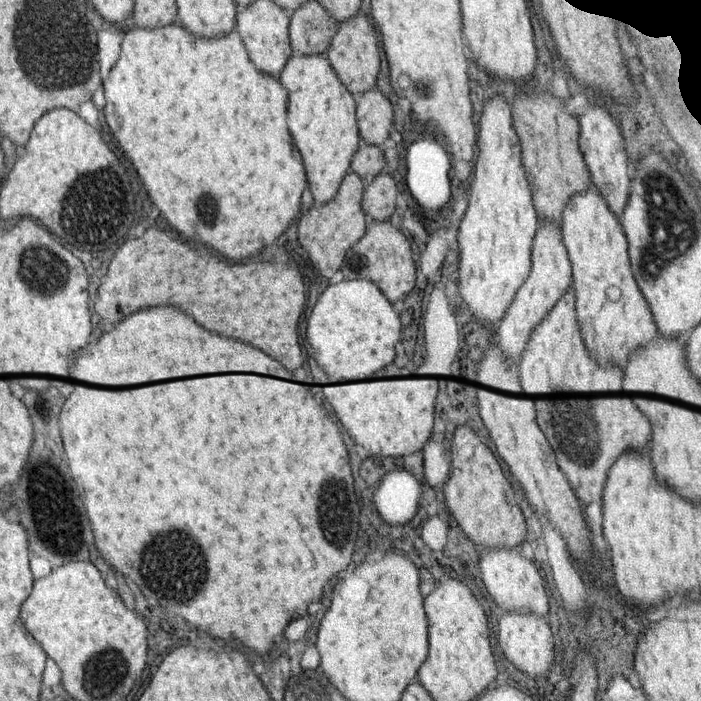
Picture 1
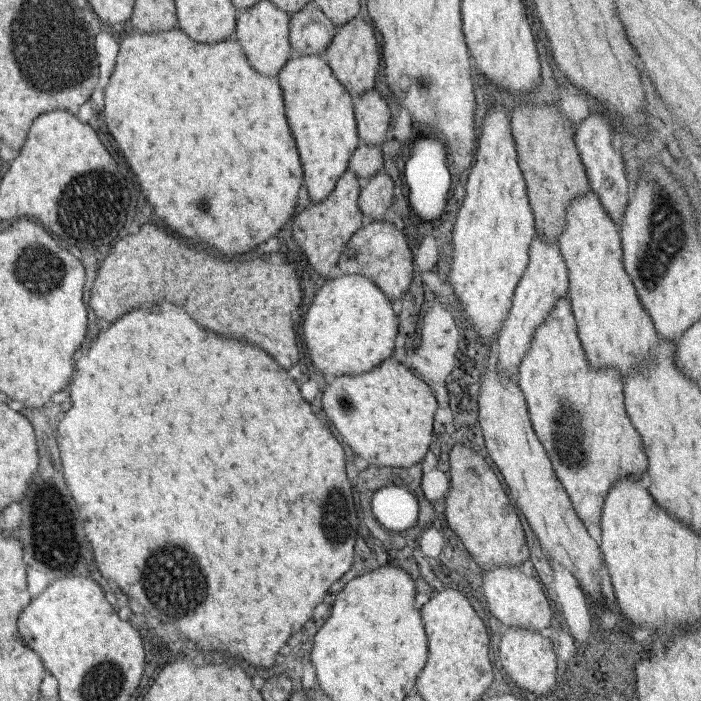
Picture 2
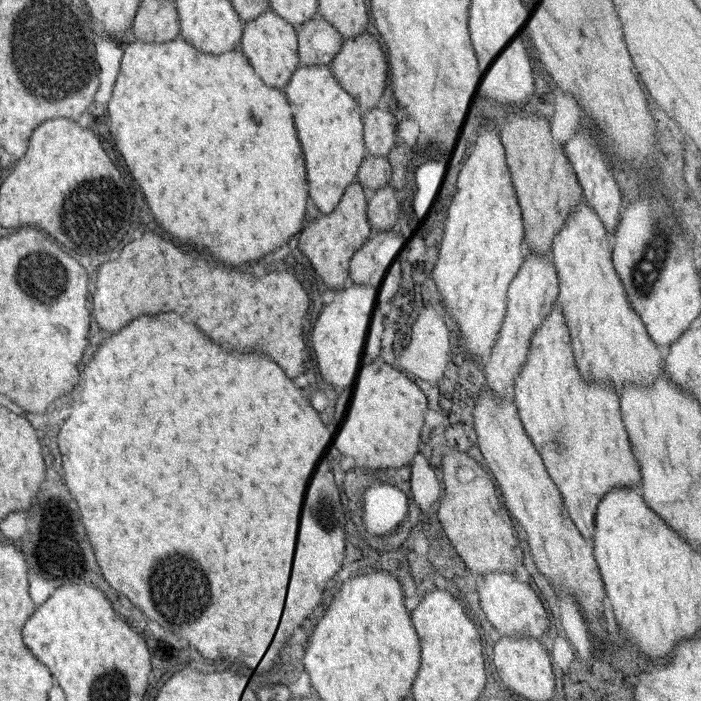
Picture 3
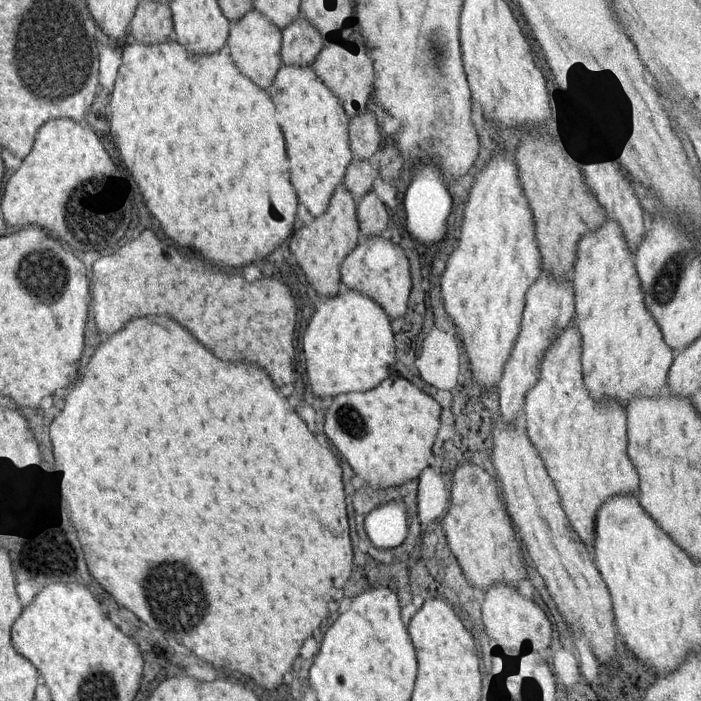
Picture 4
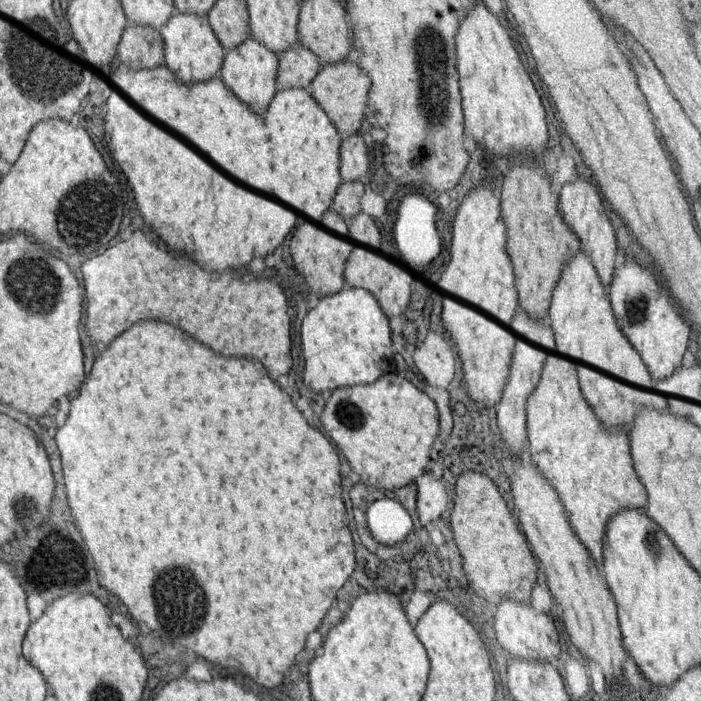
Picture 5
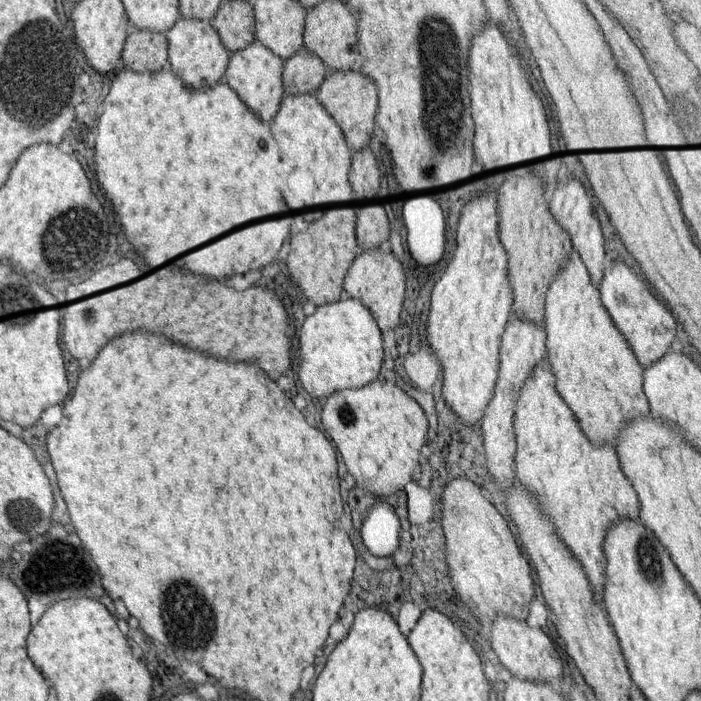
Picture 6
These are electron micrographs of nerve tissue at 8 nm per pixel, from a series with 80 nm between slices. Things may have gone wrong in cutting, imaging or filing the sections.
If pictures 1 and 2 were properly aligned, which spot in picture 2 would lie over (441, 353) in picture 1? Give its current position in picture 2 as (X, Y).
(441, 343)

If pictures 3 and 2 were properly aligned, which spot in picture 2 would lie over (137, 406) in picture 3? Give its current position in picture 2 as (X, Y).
(131, 404)

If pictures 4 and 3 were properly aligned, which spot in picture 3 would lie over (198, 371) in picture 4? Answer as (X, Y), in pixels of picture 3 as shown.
(203, 372)

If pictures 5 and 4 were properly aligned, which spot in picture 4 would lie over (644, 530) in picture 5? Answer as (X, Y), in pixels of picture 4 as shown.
(636, 531)

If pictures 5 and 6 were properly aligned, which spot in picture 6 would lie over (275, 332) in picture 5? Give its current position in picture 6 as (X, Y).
(277, 331)

